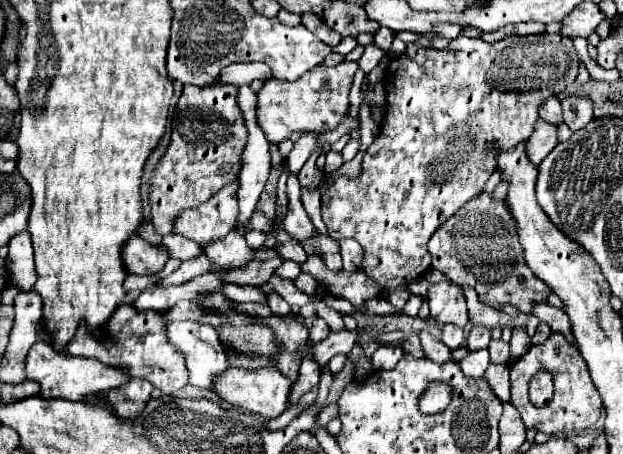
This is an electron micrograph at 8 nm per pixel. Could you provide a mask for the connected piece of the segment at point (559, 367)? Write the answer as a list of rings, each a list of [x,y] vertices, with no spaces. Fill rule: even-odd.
[[[552,334],[544,344],[530,346],[518,362],[510,364],[510,382],[512,382],[512,406],[520,412],[526,428],[534,428],[538,432],[556,436],[556,434],[572,432],[572,430],[586,430],[594,426],[596,420],[600,418],[600,410],[602,410],[600,394],[596,386],[592,384],[584,358],[572,344],[566,342],[564,336]],[[540,370],[548,370],[556,378],[554,398],[544,408],[536,408],[528,400],[528,382]]]

